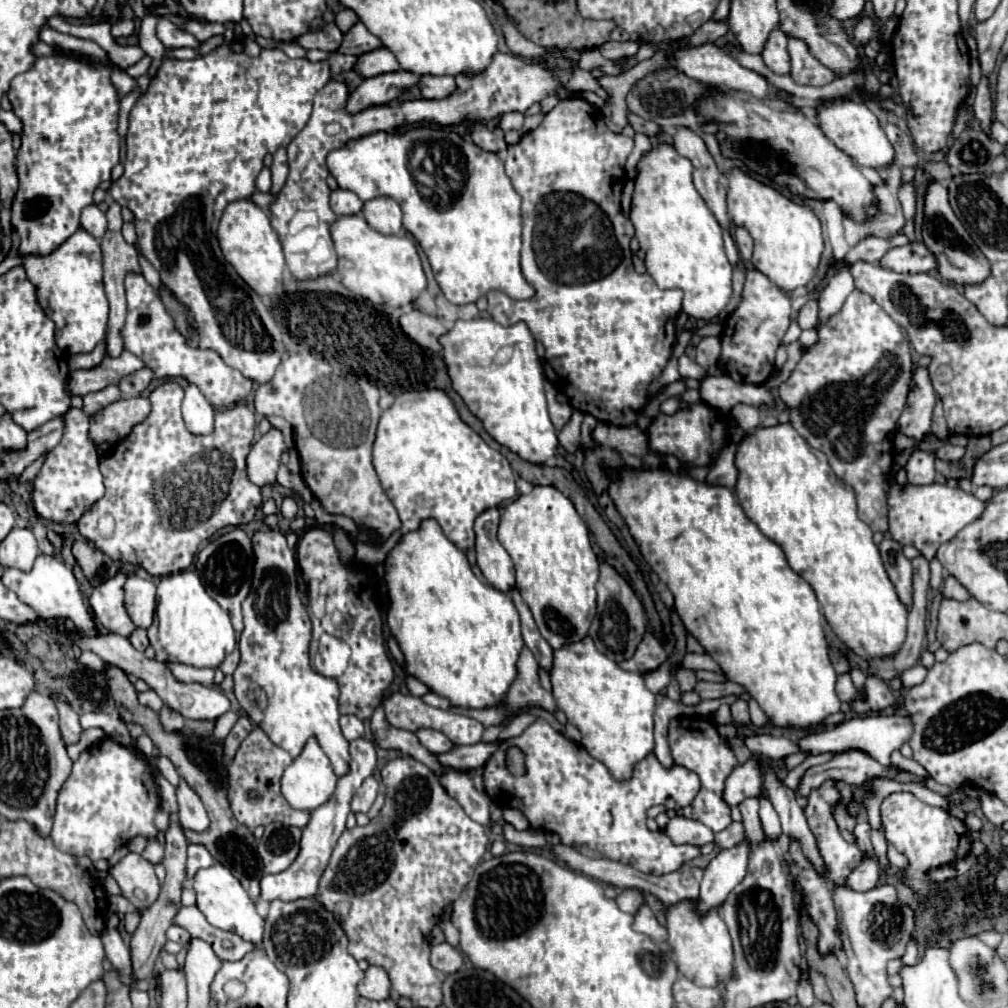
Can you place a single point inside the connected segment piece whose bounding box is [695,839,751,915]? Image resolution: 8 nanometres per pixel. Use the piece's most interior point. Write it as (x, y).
(727, 870)

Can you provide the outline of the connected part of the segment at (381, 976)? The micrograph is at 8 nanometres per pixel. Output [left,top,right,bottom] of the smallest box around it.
[359,967,389,999]

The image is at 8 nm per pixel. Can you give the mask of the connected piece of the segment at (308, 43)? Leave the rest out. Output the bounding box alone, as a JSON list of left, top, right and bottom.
[295,23,343,51]

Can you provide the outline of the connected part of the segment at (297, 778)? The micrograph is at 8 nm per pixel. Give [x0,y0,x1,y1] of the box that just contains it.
[281,739,337,811]

